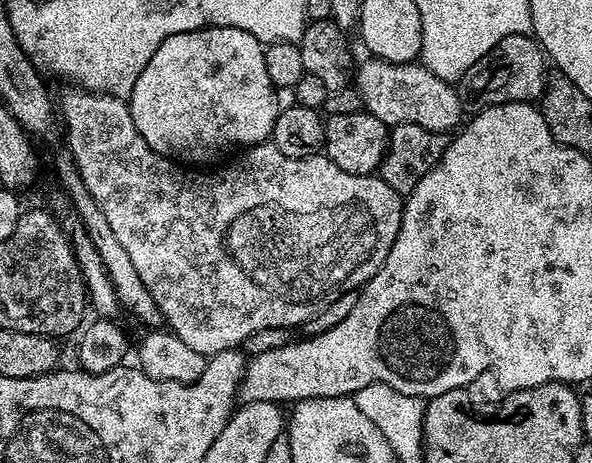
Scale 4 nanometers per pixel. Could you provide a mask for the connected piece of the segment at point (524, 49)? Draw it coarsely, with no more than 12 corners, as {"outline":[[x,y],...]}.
{"outline":[[511,34],[464,77],[473,110],[540,101],[545,49]]}

